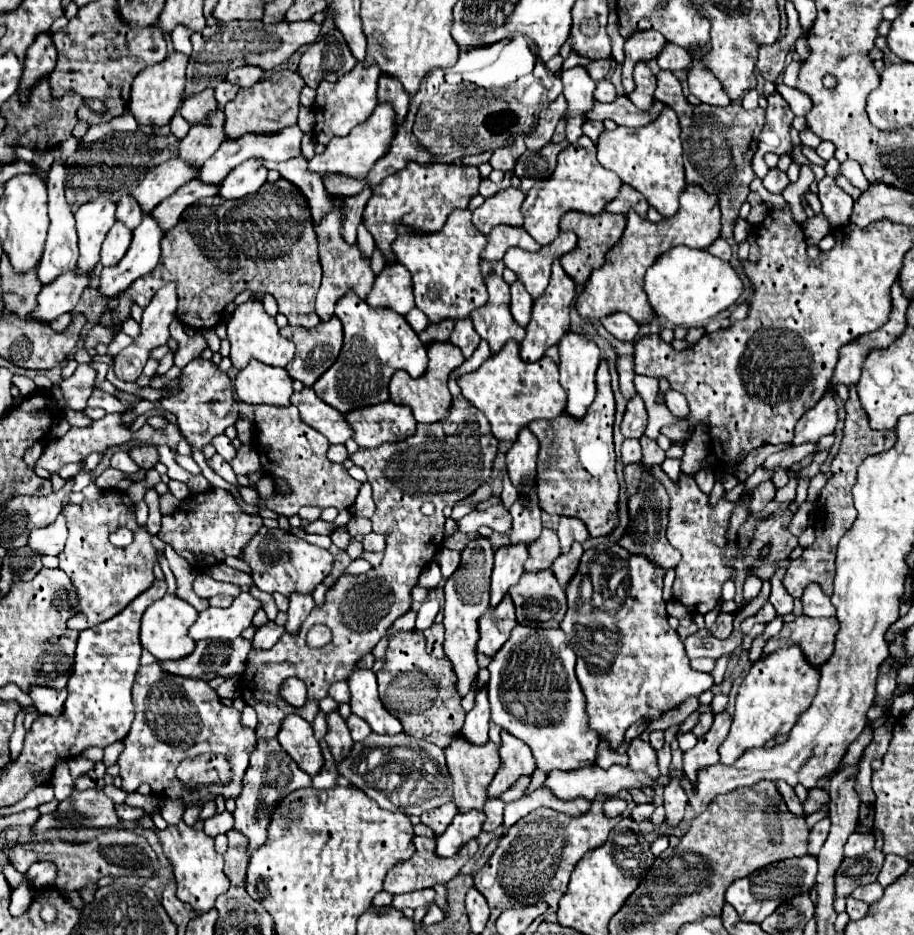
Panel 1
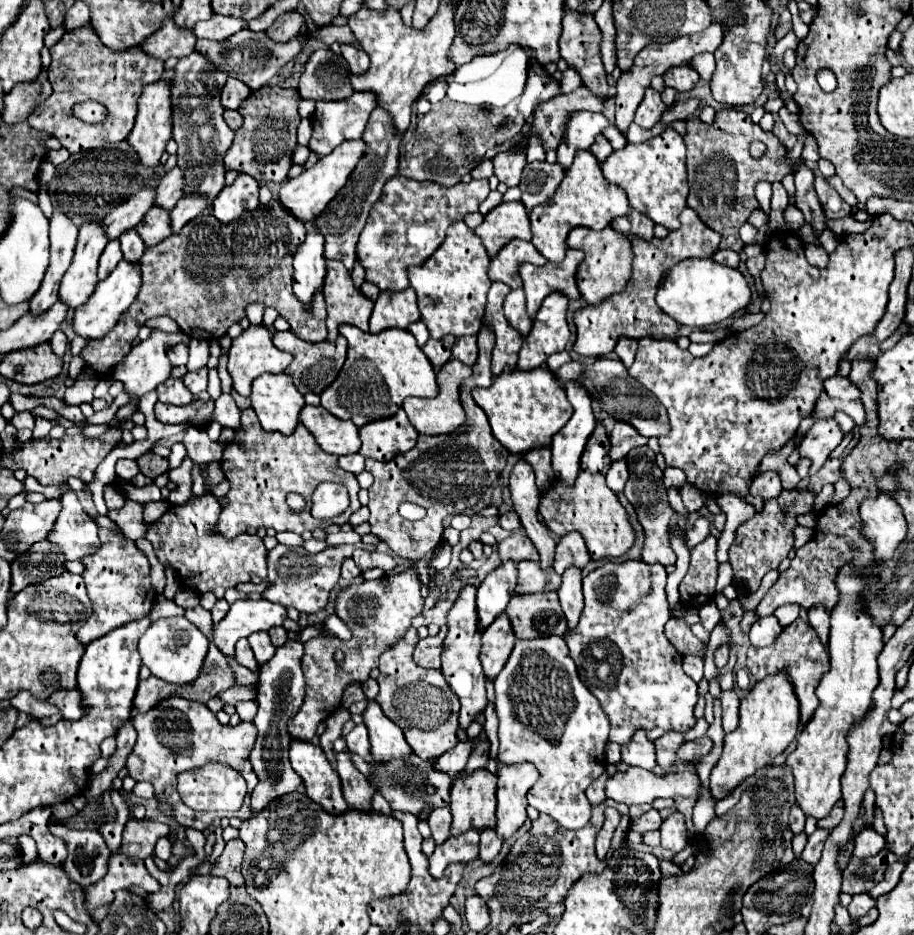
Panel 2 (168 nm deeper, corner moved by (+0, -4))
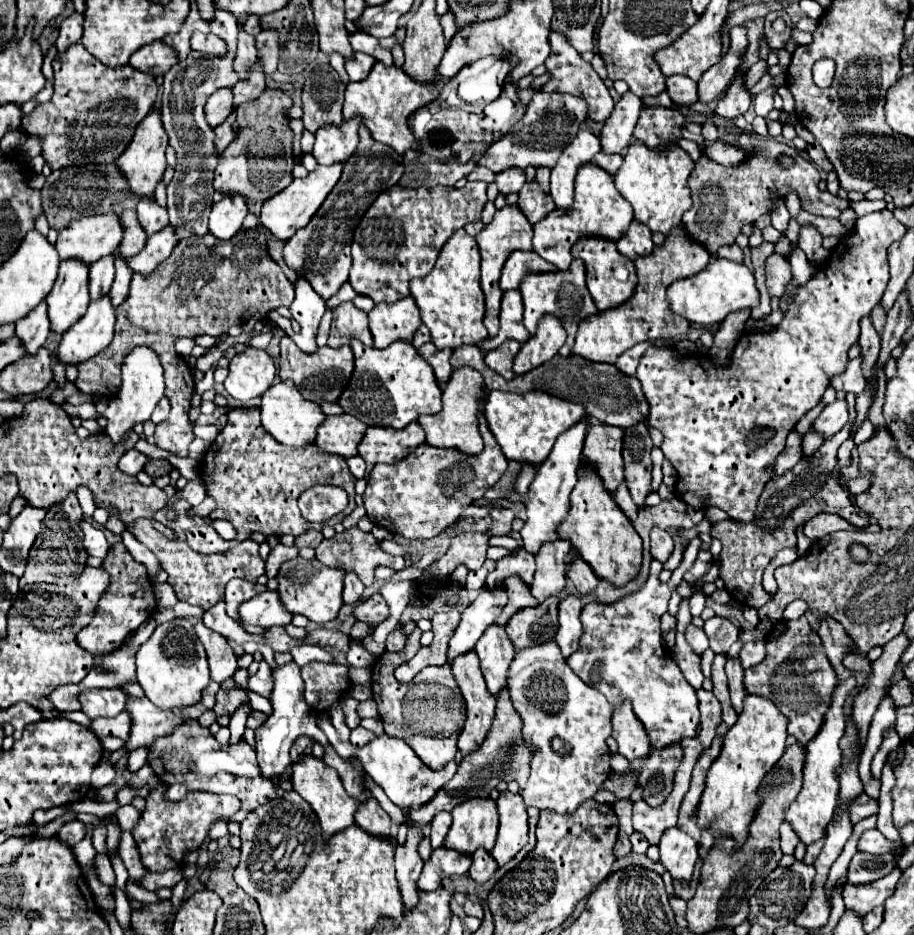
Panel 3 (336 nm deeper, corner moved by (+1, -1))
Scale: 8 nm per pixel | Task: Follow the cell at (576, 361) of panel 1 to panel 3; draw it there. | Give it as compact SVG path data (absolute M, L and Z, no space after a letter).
M584 420L584 422L578 422L576 426L572 426L572 430L566 430L564 434L560 434L552 452L550 452L550 456L538 468L536 478L530 484L528 492L526 494L513 492L508 495L508 500L522 502L528 510L528 520L526 520L524 528L520 530L520 536L524 540L524 550L530 552L530 554L538 554L538 550L544 542L560 540L558 526L562 524L562 520L568 516L568 510L570 510L570 492L576 484L576 470L580 468L586 426L588 424Z

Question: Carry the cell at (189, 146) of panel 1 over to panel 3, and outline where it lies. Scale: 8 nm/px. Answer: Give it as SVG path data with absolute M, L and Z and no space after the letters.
M138 202L136 212L138 212L138 222L148 236L168 226L168 210L158 206L158 202Z

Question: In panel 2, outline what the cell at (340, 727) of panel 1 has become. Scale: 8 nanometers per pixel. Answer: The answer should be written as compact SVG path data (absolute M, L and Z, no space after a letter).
M347 751L337 753L337 773L341 777L343 797L349 803L349 807L371 811L371 797L375 789L367 783L365 775L353 765L351 753Z

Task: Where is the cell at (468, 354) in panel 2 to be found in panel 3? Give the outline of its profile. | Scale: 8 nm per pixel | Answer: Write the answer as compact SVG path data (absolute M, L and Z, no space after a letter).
M460 346L460 350L456 350L452 354L452 366L454 368L462 368L462 366L476 368L480 374L484 374L488 390L506 390L506 392L516 392L516 394L540 390L540 392L546 392L550 396L556 396L556 398L562 398L562 400L568 400L574 404L582 404L586 408L588 416L600 420L602 424L628 428L628 426L648 418L648 402L646 402L646 398L640 390L640 382L636 378L628 378L628 376L620 374L616 370L616 366L588 362L574 354L570 354L566 358L562 358L558 354L552 360L544 362L542 366L530 370L528 374L514 376L510 382L504 380L500 374L496 374L494 370L490 370L484 364L484 354L478 350L478 346Z

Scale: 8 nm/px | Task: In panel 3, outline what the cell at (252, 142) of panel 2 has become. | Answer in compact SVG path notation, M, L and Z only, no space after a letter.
M264 90L256 102L236 110L240 122L238 140L234 140L214 170L214 190L222 194L240 194L250 202L266 202L282 192L292 182L292 132L286 126L288 118L282 114L292 106L292 100L282 90Z

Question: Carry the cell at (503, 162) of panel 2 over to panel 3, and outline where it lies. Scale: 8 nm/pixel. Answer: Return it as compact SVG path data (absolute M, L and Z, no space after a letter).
M504 170L504 172L496 174L496 184L498 184L498 190L502 194L520 192L524 182L526 182L526 176L522 170Z

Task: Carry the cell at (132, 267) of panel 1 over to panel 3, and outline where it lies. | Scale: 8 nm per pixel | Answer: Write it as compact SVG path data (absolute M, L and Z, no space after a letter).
M104 296L100 302L92 302L88 306L88 312L68 334L62 334L62 340L56 348L58 360L68 364L82 364L96 354L100 354L114 336L114 324L116 324L116 310L110 304L110 298Z

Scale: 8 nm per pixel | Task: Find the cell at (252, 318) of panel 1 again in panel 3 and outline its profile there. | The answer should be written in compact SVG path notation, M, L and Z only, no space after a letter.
M246 348L230 362L230 374L224 380L226 392L236 400L252 400L264 394L274 382L274 362L260 348Z

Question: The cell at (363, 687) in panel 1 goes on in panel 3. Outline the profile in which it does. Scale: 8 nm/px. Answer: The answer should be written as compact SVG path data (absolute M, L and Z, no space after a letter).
M322 716L317 718L318 727L326 734L329 743L336 750L338 755L344 759L351 756L358 756L366 774L386 792L386 796L400 806L402 810L416 810L420 806L424 806L426 802L430 802L436 792L456 774L456 762L448 762L448 766L444 766L440 772L428 770L428 766L420 764L418 756L414 754L414 750L404 742L404 740L396 740L396 738L388 738L388 734L384 736L376 736L370 746L364 748L354 748L349 741L342 741L339 739L337 732L332 726L329 716Z

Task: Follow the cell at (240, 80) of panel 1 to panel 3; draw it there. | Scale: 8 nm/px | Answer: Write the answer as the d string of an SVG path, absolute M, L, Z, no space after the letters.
M220 88L216 94L212 94L204 106L208 126L216 128L220 126L230 114L232 114L232 92L230 88Z

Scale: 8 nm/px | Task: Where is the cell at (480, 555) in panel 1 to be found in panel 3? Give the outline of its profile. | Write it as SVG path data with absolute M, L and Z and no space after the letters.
M474 650L470 654L456 658L452 672L462 690L466 706L468 706L468 718L466 718L464 730L458 738L460 754L468 756L482 746L488 730L492 728L496 698L492 698L492 694L488 694L488 688L486 688L484 676L480 672L480 664L478 664Z

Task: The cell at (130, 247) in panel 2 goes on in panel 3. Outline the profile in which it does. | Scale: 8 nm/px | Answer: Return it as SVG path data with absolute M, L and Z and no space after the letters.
M116 258L116 278L114 278L112 288L108 292L114 308L118 308L126 300L130 280L132 280L132 270L128 270L128 266L126 266L126 262L122 258Z

